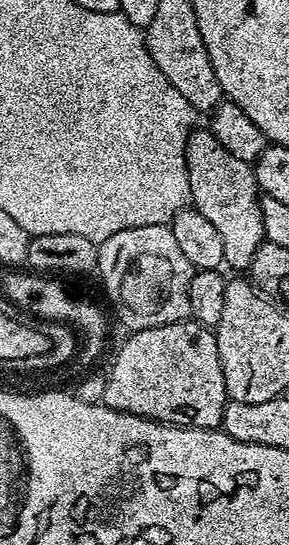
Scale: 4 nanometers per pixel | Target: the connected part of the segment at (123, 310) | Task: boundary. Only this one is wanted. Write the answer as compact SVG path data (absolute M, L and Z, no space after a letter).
M168 225L130 227L126 231L118 231L118 235L110 235L110 239L99 242L98 248L100 254L96 260L96 273L117 319L125 325L125 330L153 329L191 318L190 279L194 270L190 259L182 255Z

